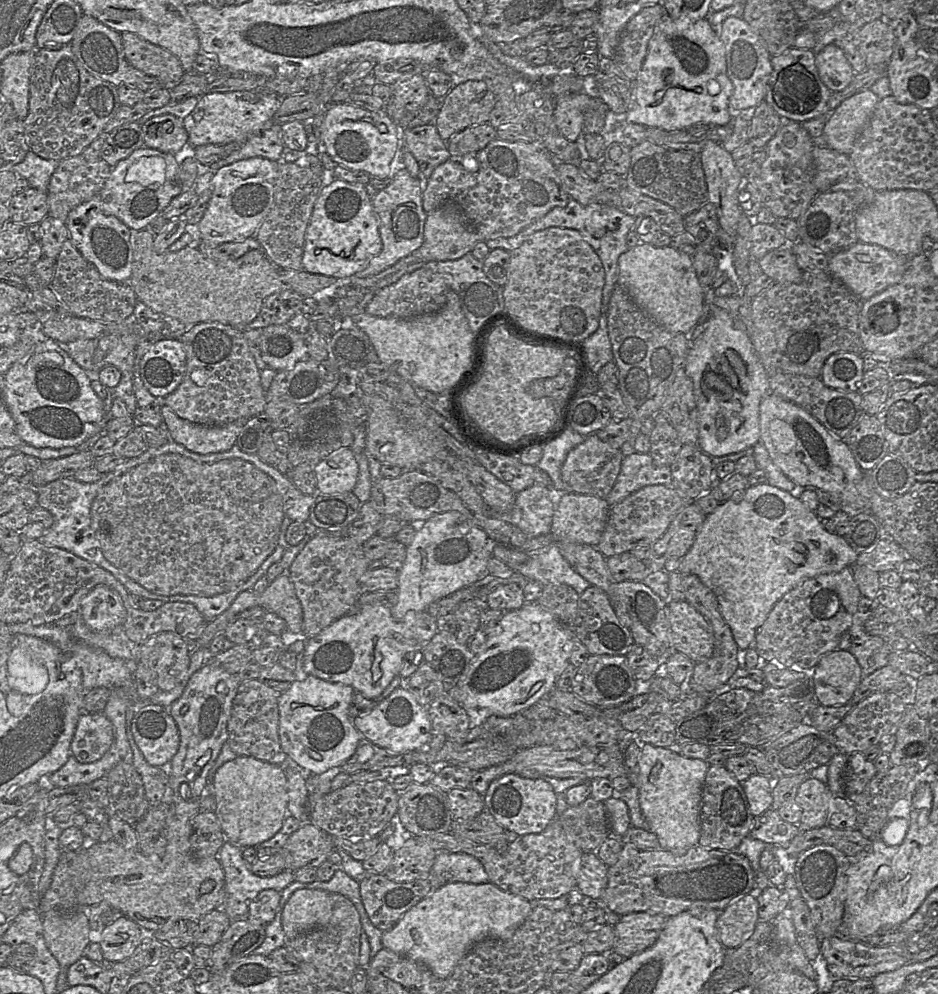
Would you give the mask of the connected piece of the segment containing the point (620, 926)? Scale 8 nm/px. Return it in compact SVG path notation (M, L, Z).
M632 912L614 925L613 951L629 958L651 947L663 930L667 918L659 914Z

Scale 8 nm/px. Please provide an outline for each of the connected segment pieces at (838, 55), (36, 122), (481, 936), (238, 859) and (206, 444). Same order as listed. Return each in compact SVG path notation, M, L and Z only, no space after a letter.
M829 44L815 58L819 77L832 92L842 91L850 84L855 73L842 48Z
M70 45L57 50L36 49L29 84L28 114L23 120L29 151L44 159L62 160L80 155L101 134L121 106L117 87L90 74L78 61Z
M490 882L446 883L404 913L391 930L383 932L382 944L388 950L423 963L439 978L448 978L475 944L488 938L510 938L531 914L532 909L529 900L503 891Z
M226 841L218 851L218 859L225 876L225 897L221 910L227 914L231 921L246 918L249 910L249 904L261 891L274 889L281 892L289 884L296 881L294 872L290 870L284 870L272 877L260 877L255 875L244 860L242 850L242 848L235 844Z
M169 406L161 409L163 427L169 437L189 451L210 454L230 450L249 418L221 426L205 426L180 418Z

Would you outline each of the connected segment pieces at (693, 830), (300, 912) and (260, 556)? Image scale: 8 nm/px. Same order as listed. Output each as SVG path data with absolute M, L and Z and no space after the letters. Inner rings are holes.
M641 744L636 785L640 808L661 849L683 855L698 845L702 789L709 766L707 761L684 757L678 749Z
M299 889L290 896L282 911L287 940L329 922L333 910L330 894L324 890Z
M167 453L153 458L115 478L101 489L91 505L92 529L105 558L147 590L163 596L180 594L209 597L234 590L252 576L273 553L284 516L283 499L275 480L252 463L239 458L201 463L177 453Z

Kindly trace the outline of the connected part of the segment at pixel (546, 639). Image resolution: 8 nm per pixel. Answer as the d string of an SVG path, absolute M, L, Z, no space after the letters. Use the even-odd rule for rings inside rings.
M528 602L519 609L504 612L504 615L500 621L497 623L491 633L485 637L485 639L486 641L484 646L479 653L475 654L466 676L456 684L456 686L461 689L461 706L464 709L488 709L490 713L495 716L512 716L519 714L541 699L546 698L547 695L555 688L556 681L569 663L572 642L574 639L574 631L560 623L553 614L551 614L537 602Z

